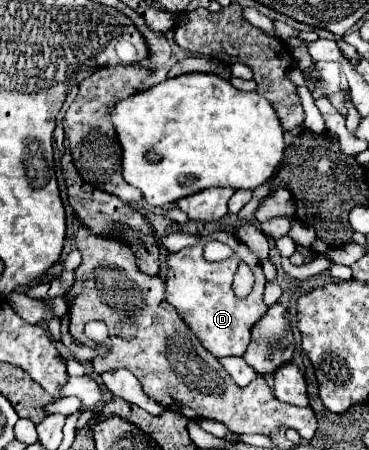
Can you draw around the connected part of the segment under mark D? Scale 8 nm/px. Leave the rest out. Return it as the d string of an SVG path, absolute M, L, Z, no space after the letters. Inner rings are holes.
M215 231L215 239L221 241L221 243L225 243L225 245L229 245L235 251L235 257L231 257L227 261L219 261L219 263L209 263L209 261L203 259L203 243L197 243L193 247L185 247L179 253L169 253L169 257L167 257L167 261L169 261L167 263L167 301L183 315L183 319L187 321L187 325L191 327L191 331L195 331L195 335L199 337L201 345L207 351L211 351L215 357L225 357L225 355L239 355L241 357L241 355L245 355L247 345L251 341L251 329L253 329L253 325L267 313L267 305L263 303L263 287L265 287L267 279L265 279L265 275L261 271L259 259L247 249L245 243L241 243L237 237L233 237L227 231ZM239 261L245 261L251 267L253 275L255 275L253 291L245 299L235 297L233 287L231 287L233 275L235 275L235 271L239 267Z

